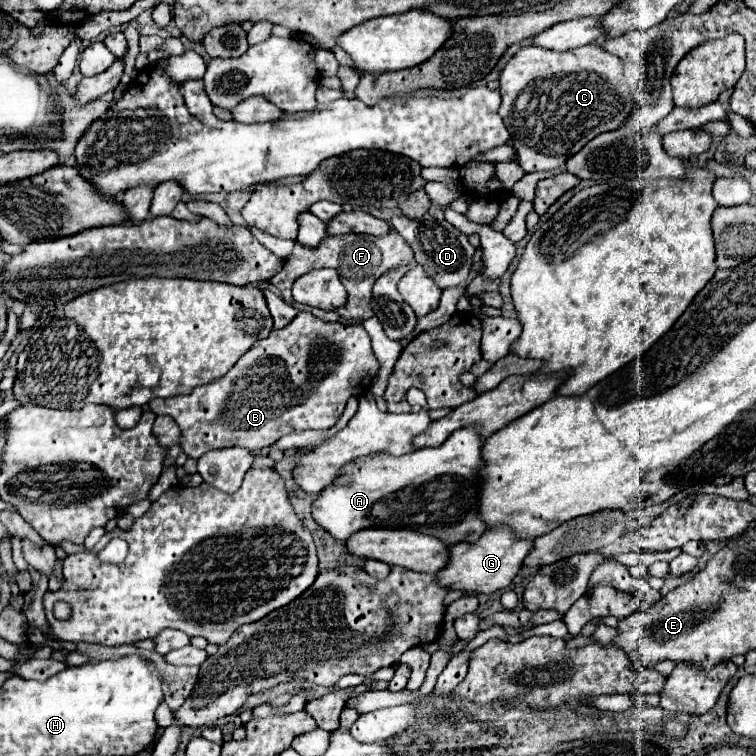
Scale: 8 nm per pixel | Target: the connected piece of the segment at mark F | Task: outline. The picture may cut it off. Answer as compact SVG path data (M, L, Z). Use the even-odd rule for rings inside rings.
M390 232L384 238L378 238L378 236L374 238L374 236L368 236L368 234L328 236L328 240L324 240L324 248L308 250L308 248L296 244L292 258L288 258L284 262L284 268L270 282L282 292L282 298L284 298L286 304L290 304L294 308L300 308L300 306L296 306L296 302L292 300L292 294L290 294L290 288L292 288L294 280L298 276L310 272L312 268L334 268L338 272L338 276L340 276L340 282L344 284L344 288L348 292L348 302L344 306L336 308L336 310L330 310L330 312L320 310L320 308L310 308L310 306L304 306L302 310L308 310L310 314L314 314L316 318L322 318L324 322L336 322L340 318L344 318L344 320L366 320L366 318L374 316L374 312L370 308L374 282L382 274L386 274L388 270L398 268L398 266L406 266L412 260L414 260L414 252L398 232Z

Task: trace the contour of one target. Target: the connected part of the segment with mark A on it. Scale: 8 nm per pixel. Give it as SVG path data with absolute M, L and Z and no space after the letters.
M468 426L456 430L438 448L420 448L404 456L392 456L386 452L378 452L376 456L364 456L348 464L342 476L320 492L320 496L314 500L312 506L314 520L338 540L348 540L352 534L366 528L384 528L384 530L414 530L446 540L448 544L474 542L486 532L486 522L476 510L478 494L482 488L480 470L484 466L482 458L484 442L486 438L482 436L480 426Z

